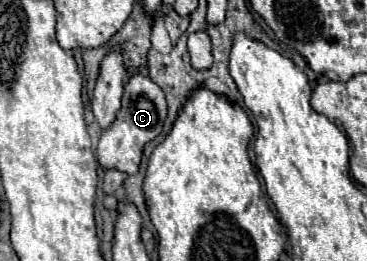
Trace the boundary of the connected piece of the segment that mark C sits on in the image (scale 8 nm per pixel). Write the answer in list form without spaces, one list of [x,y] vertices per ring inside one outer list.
[[[133,75],[125,85],[123,107],[115,119],[115,123],[103,131],[97,145],[97,161],[103,169],[117,169],[127,175],[135,175],[139,171],[139,163],[143,157],[143,147],[155,139],[163,131],[163,121],[167,115],[167,103],[161,87],[157,87],[147,75]]]

